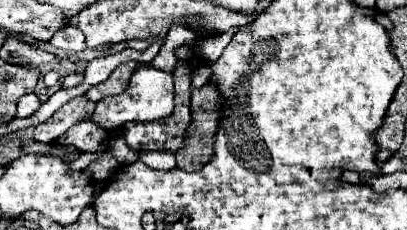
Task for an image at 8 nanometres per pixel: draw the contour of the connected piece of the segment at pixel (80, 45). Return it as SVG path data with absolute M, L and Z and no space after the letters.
M65 27L65 29L59 29L57 37L51 39L51 45L55 47L61 47L61 49L67 49L67 51L85 51L85 35L75 27Z

